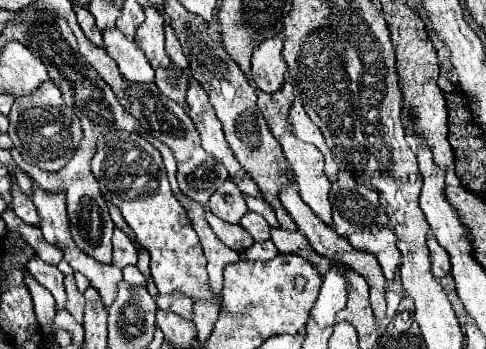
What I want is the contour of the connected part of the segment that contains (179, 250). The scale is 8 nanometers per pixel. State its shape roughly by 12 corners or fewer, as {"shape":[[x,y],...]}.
{"shape":[[111,131],[91,171],[161,295],[217,303],[159,151]]}

